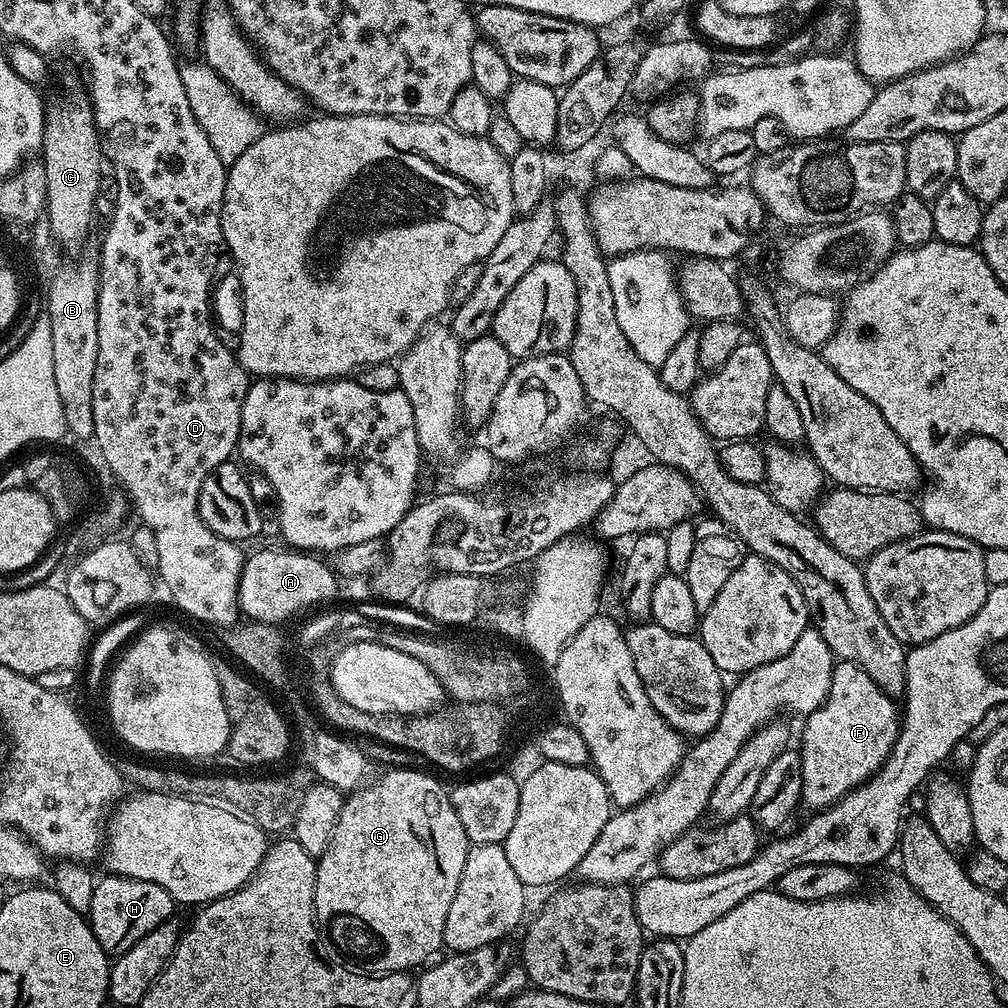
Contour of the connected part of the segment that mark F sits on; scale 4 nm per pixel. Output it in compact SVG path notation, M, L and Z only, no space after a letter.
M841 660L832 671L830 694L826 694L826 702L818 706L803 721L804 733L800 736L798 751L802 758L802 800L812 810L828 808L837 804L846 793L853 792L860 784L865 784L886 762L890 750L894 746L902 727L898 715L898 704L893 697L887 696L852 660Z

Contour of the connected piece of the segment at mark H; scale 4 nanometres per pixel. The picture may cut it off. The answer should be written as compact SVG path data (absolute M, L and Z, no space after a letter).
M104 874L104 877L100 876L95 881L86 919L102 950L107 952L109 957L115 958L130 950L130 946L134 946L138 938L146 938L150 930L173 919L172 908L174 909L173 898L169 892L162 890L162 886L154 882L131 880L128 876Z

